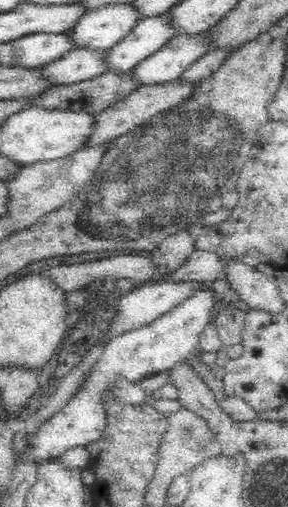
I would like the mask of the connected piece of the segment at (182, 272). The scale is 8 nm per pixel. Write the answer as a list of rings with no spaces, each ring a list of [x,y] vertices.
[[[194,249],[185,263],[170,275],[170,279],[213,283],[213,281],[225,279],[227,276],[226,265],[216,253]]]

